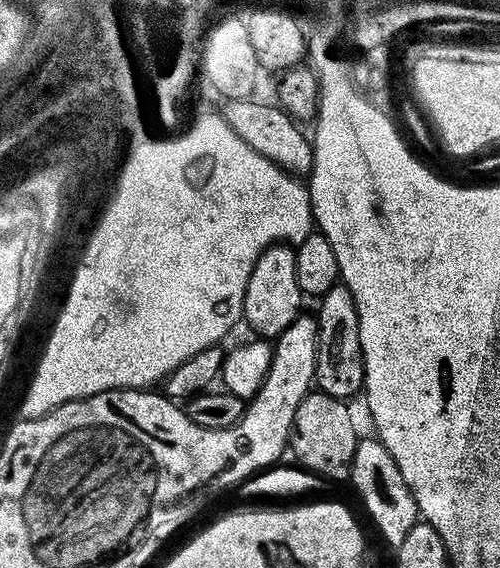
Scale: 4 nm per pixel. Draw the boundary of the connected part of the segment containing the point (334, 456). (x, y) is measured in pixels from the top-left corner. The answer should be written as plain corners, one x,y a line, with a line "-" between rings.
321,390
308,391
301,405
297,405
289,440
290,454
299,458
296,459
298,466
312,471
324,480
350,480
353,453
357,449
360,436
355,435
355,419
347,407
350,406
344,400
329,397

